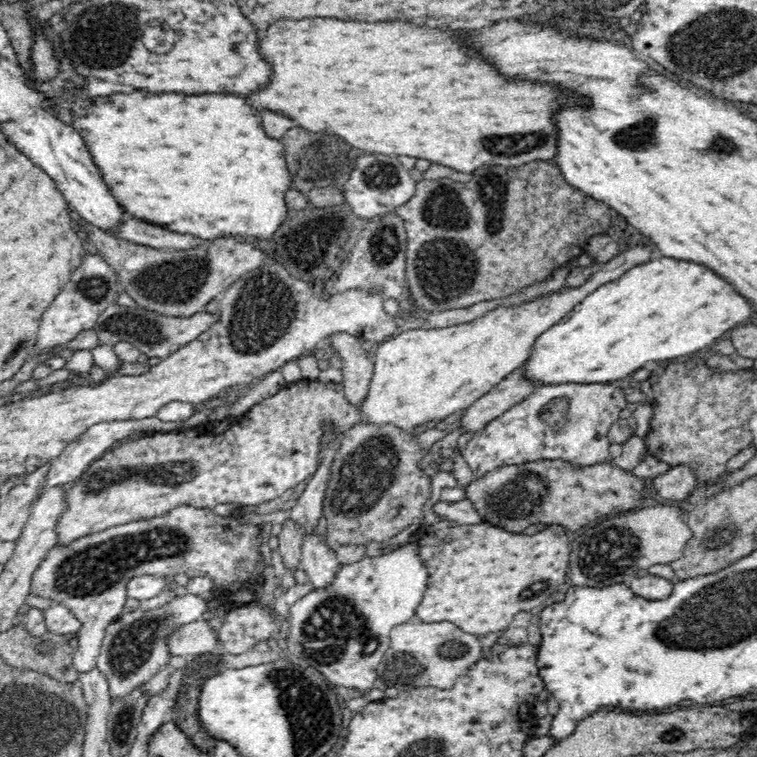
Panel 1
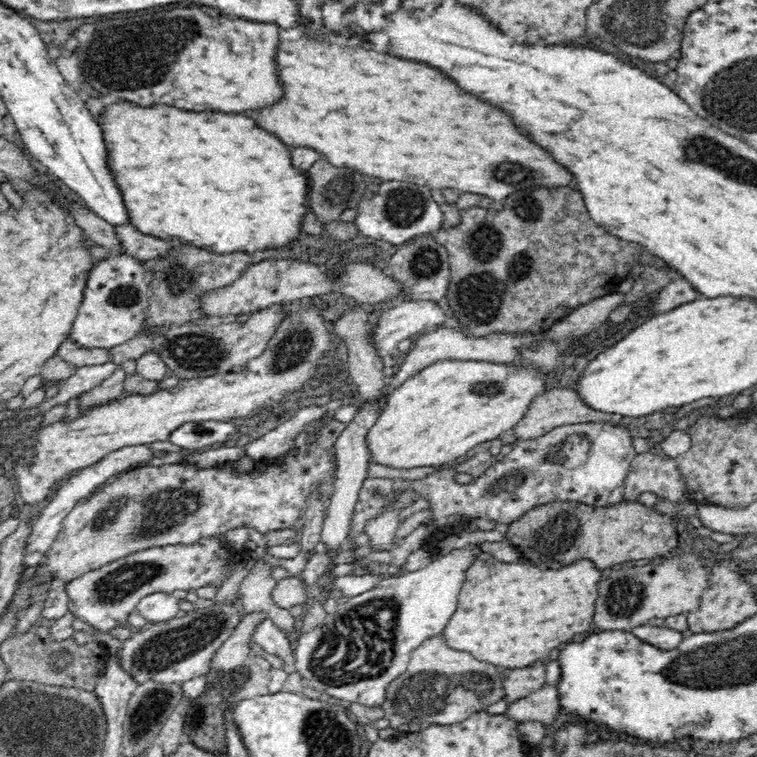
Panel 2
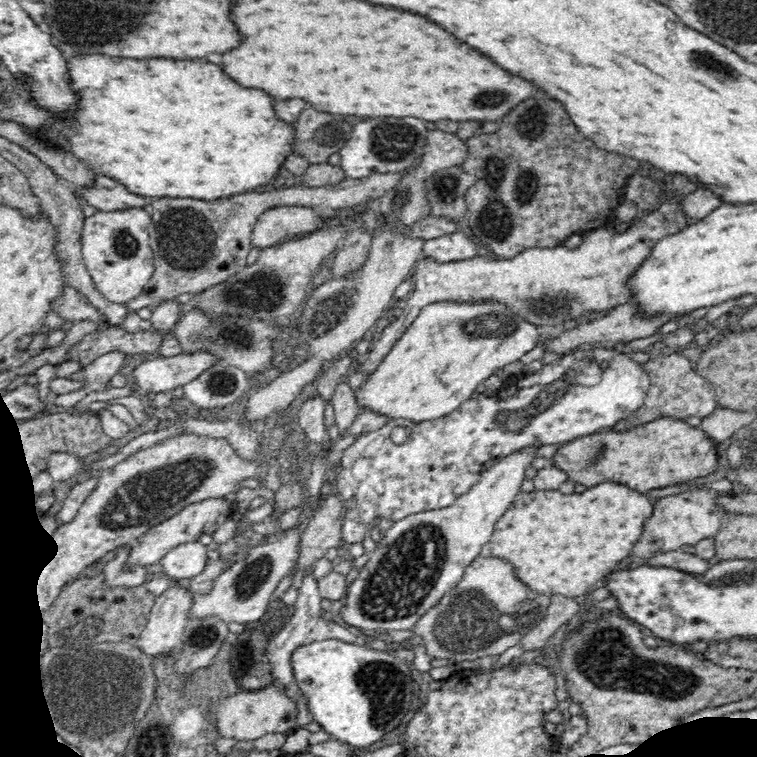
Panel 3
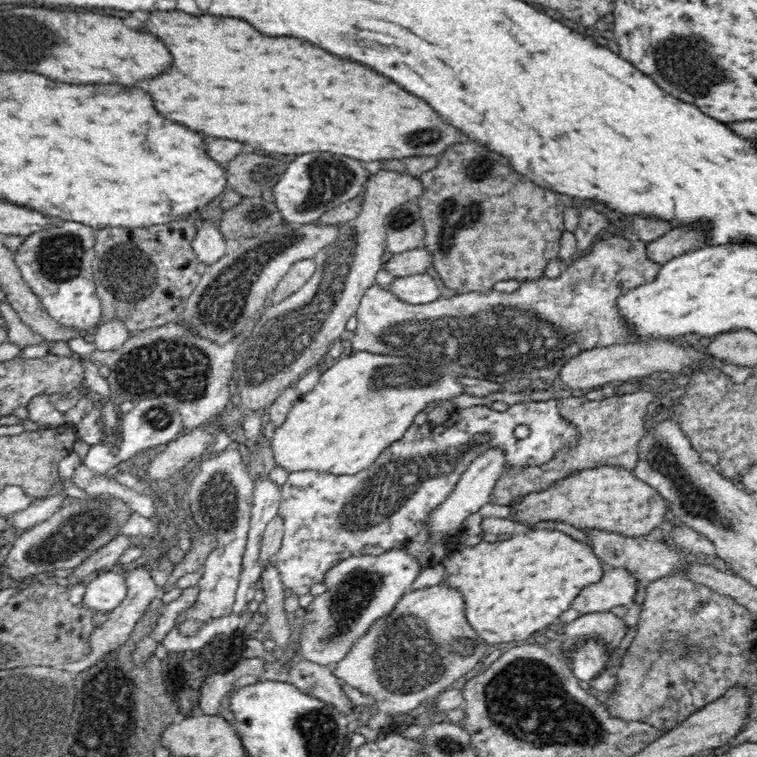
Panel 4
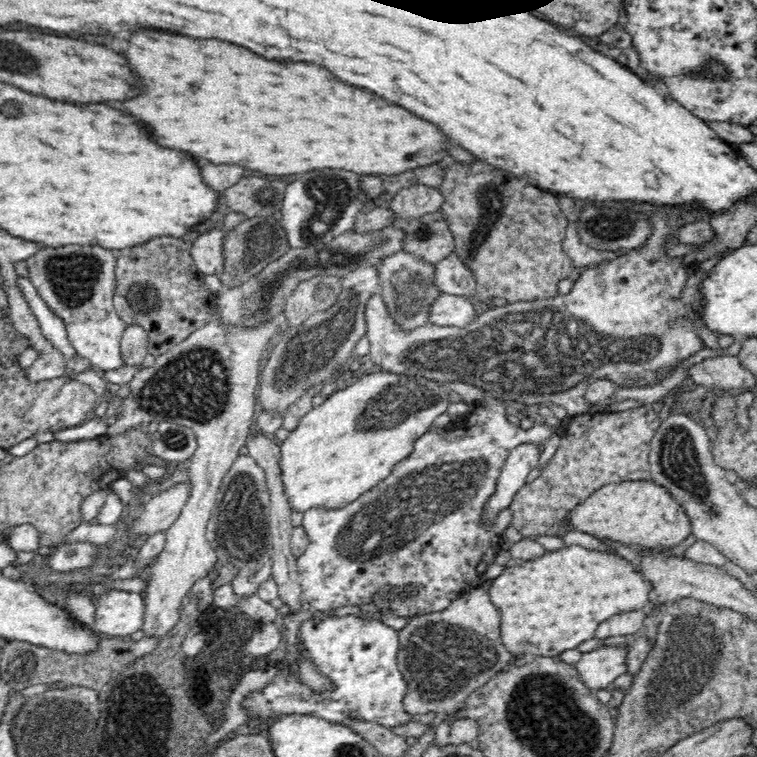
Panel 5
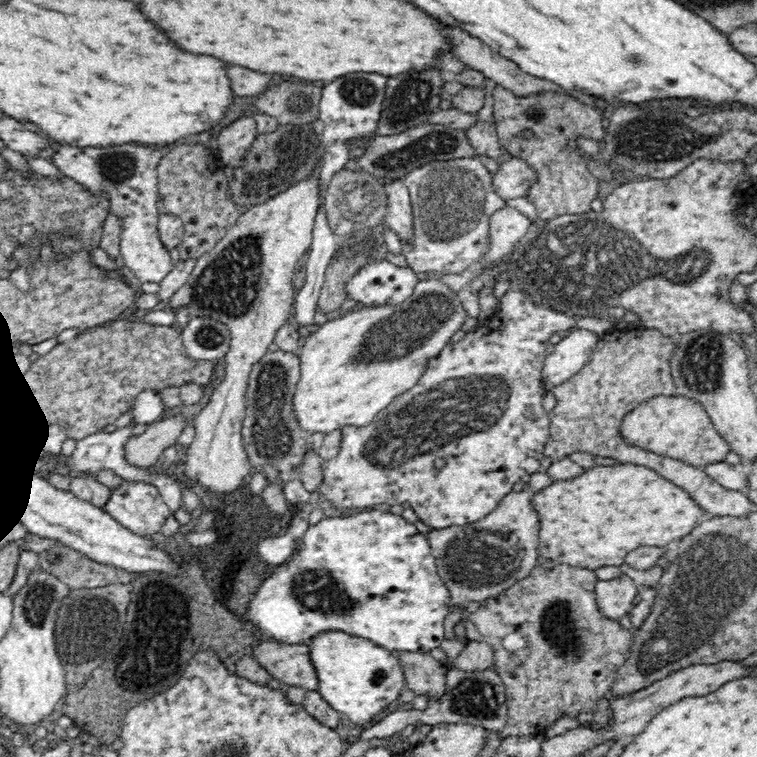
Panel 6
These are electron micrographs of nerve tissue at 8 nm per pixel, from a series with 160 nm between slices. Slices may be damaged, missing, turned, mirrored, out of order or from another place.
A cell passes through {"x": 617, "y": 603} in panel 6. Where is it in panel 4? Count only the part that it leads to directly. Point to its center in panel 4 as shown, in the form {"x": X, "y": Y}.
{"x": 604, "y": 625}

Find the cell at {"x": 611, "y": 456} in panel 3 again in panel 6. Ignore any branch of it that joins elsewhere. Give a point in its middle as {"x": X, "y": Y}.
{"x": 677, "y": 427}

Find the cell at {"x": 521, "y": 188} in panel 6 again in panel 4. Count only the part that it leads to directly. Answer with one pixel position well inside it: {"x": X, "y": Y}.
{"x": 414, "y": 263}

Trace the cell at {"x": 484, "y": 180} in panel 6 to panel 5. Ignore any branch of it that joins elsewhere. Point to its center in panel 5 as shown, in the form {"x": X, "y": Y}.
{"x": 409, "y": 290}

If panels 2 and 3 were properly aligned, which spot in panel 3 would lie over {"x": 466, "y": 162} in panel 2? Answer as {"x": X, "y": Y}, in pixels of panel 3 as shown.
{"x": 466, "y": 96}

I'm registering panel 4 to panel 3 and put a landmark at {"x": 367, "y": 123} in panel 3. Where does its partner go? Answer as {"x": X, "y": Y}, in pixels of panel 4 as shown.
{"x": 319, "y": 164}

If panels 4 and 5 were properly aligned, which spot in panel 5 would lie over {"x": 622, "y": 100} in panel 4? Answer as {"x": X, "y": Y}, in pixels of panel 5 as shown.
{"x": 637, "y": 118}

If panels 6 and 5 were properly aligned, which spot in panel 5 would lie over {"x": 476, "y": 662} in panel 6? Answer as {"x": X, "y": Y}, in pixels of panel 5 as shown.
{"x": 452, "y": 748}

